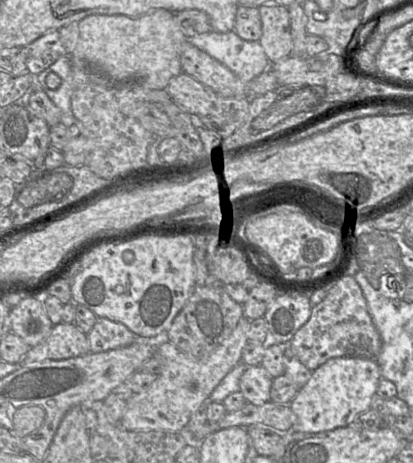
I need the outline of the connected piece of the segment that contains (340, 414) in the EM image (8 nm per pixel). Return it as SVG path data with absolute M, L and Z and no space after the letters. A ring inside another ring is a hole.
M356 357L329 359L312 371L309 381L290 402L296 416L292 431L321 433L350 425L357 415L370 409L380 379L380 367L375 360Z

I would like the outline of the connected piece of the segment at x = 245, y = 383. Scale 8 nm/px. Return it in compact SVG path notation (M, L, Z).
M262 365L248 366L240 378L240 392L248 403L262 405L271 401L273 378Z

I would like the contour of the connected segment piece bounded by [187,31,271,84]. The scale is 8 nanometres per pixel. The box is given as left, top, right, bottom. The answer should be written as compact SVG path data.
M210 31L187 39L225 65L245 84L267 71L271 65L258 41L245 41L234 31Z

